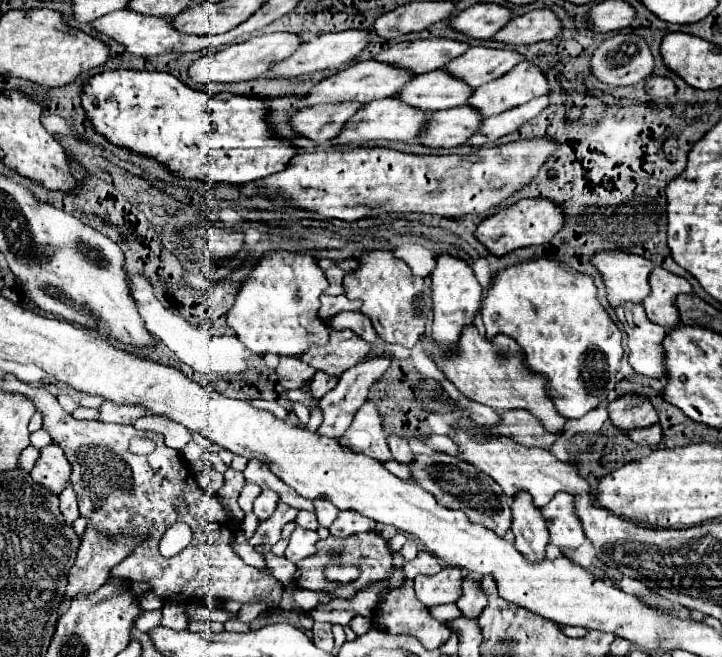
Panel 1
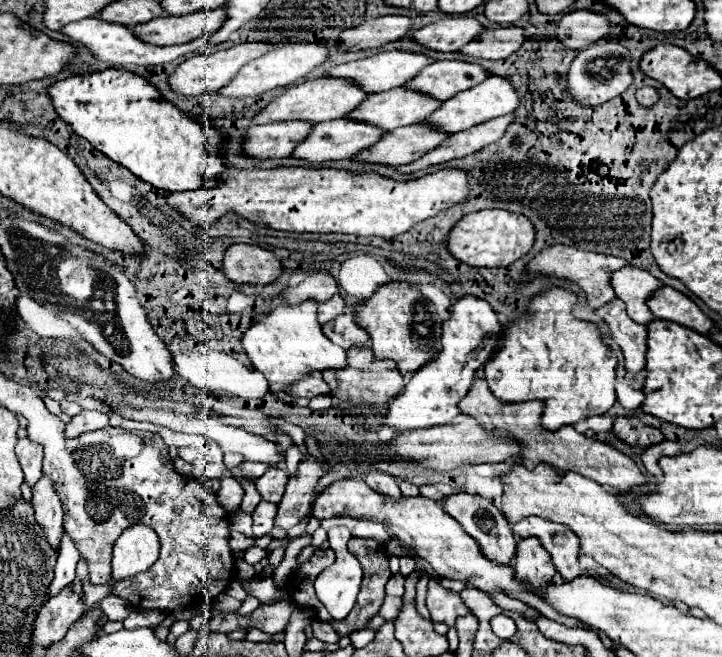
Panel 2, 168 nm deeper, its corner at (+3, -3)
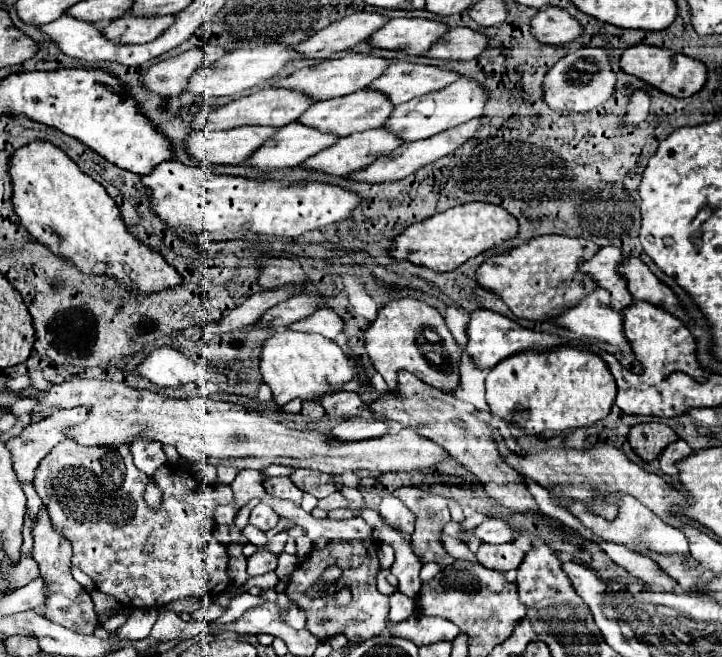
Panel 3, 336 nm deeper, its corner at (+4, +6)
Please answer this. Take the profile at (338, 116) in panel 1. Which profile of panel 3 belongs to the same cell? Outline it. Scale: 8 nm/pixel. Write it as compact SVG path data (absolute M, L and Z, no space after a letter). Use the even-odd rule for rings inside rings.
M244 125L224 131L194 131L186 139L186 151L202 163L242 163L266 141L278 133L278 127Z

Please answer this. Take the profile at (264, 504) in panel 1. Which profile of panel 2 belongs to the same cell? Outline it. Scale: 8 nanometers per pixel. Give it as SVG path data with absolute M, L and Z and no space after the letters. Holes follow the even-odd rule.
M261 500L253 512L253 534L255 538L267 536L273 528L273 518L277 514L277 504Z

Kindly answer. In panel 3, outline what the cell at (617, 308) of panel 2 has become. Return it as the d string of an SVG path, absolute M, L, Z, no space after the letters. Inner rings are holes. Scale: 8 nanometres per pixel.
M596 289L580 305L556 317L556 325L620 349L630 347L630 341L624 335L624 317L612 309L610 293L606 289Z

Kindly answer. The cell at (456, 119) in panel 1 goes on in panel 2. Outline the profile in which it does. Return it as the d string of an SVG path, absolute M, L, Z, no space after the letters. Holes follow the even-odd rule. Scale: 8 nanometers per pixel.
M411 124L385 132L377 144L355 154L353 160L363 164L385 164L401 166L417 160L435 146L439 146L449 134L443 134L435 128L423 124Z

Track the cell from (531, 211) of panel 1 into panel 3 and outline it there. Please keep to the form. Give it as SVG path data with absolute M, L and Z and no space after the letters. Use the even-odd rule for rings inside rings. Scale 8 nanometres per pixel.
M464 203L432 215L402 235L396 237L392 245L392 255L396 259L408 259L416 265L432 267L434 271L452 271L470 257L484 253L486 249L498 247L518 235L518 219L492 203Z

